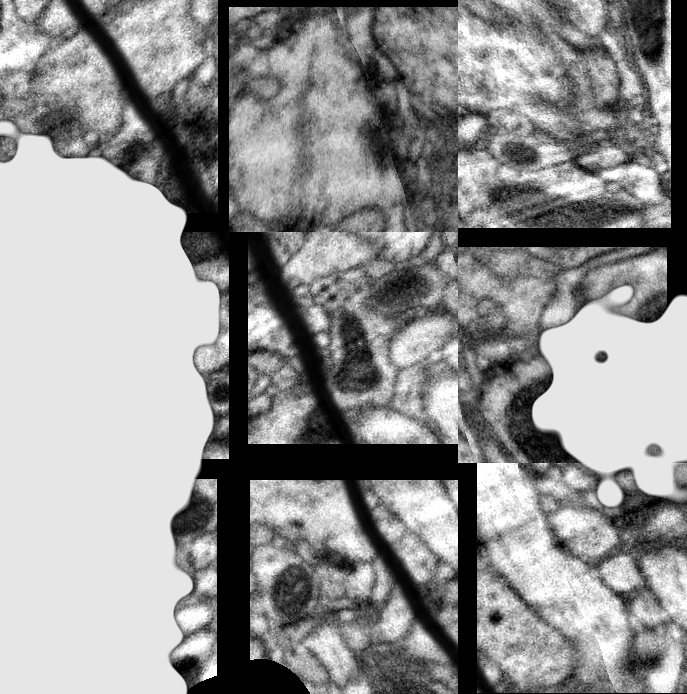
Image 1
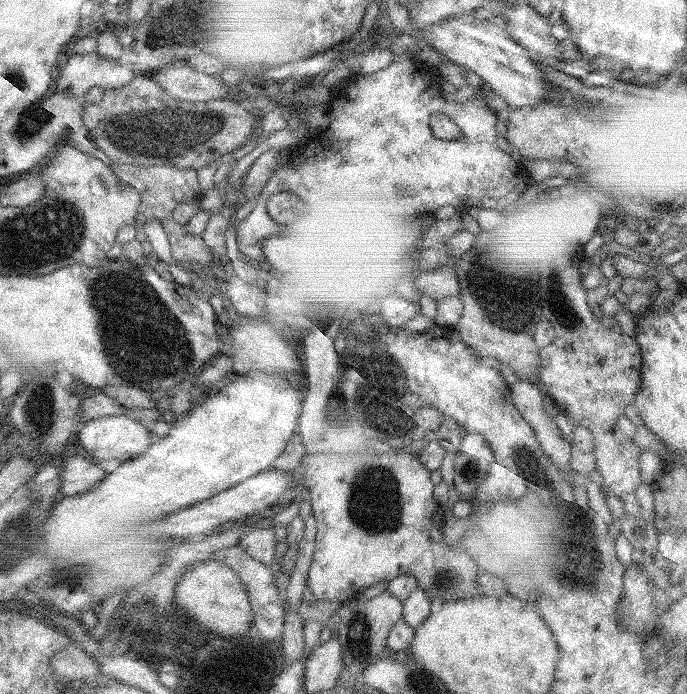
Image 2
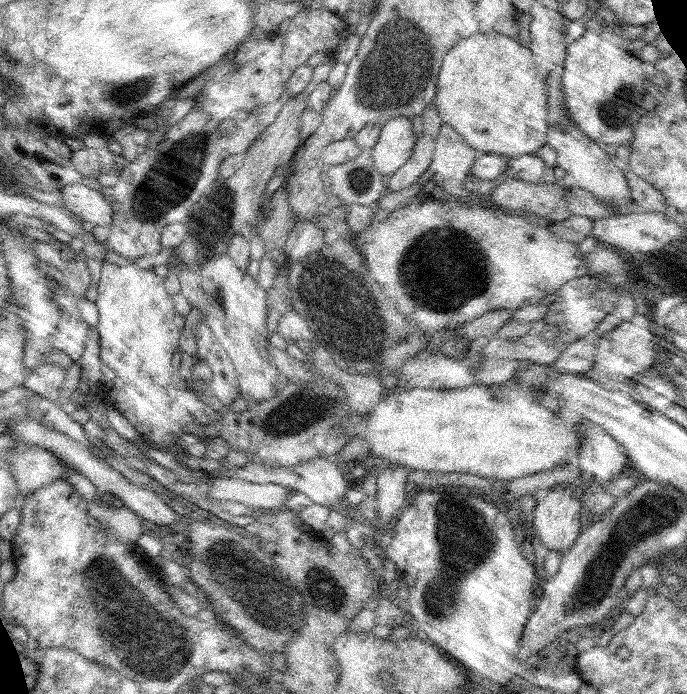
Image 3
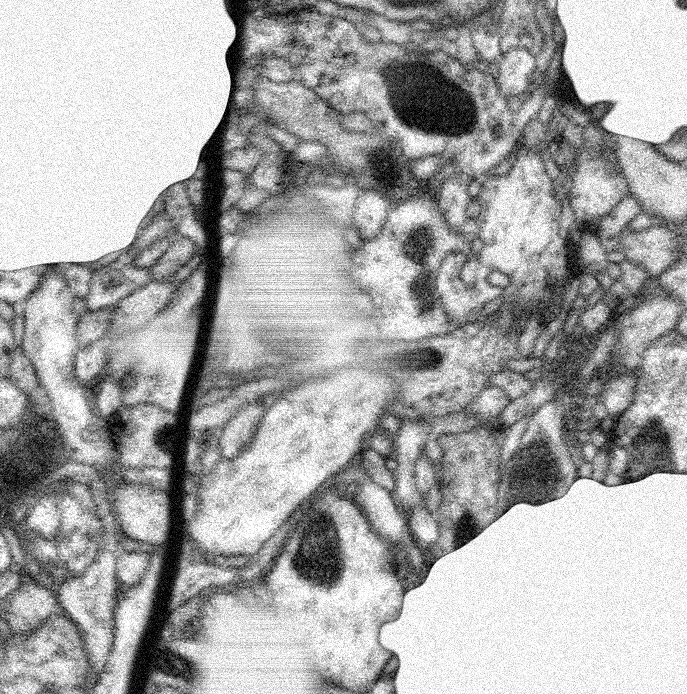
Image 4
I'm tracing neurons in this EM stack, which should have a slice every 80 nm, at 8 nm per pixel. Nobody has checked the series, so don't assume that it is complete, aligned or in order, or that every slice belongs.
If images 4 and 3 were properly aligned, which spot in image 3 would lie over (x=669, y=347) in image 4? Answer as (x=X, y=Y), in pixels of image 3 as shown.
(x=47, y=503)

